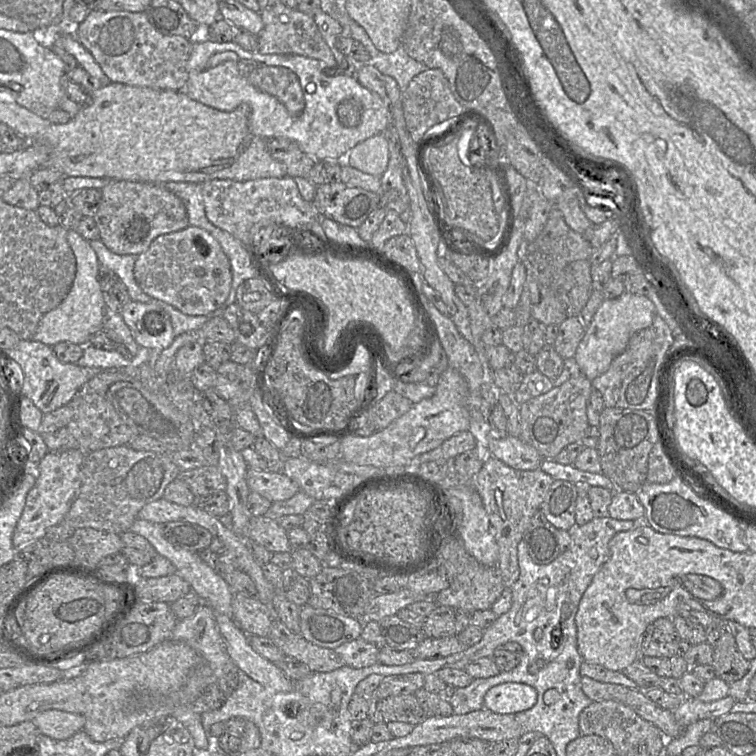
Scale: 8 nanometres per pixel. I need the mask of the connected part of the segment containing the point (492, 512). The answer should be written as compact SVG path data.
M486 455L482 468L473 479L473 487L481 497L499 548L497 568L506 583L513 583L519 576L518 544L532 517L540 510L553 481L540 468L518 470L492 455Z

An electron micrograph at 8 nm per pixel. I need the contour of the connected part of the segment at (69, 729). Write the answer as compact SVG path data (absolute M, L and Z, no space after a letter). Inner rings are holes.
M50 709L38 714L33 722L39 733L64 740L83 730L85 717L72 712Z

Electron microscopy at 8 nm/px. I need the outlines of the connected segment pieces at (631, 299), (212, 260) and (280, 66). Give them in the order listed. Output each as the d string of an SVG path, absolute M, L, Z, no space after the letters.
M625 291L617 298L605 299L595 312L576 349L574 359L580 373L591 381L604 373L613 359L624 351L631 336L650 326L655 315L655 305L644 295Z
M190 225L155 238L145 252L137 255L133 273L144 293L190 316L205 316L218 309L228 297L232 281L230 262L220 243L203 228Z
M203 35L193 42L188 61L188 75L188 81L183 91L191 99L221 111L232 111L241 104L247 104L250 107L249 129L254 135L267 140L279 137L290 139L316 161L343 161L355 145L374 135L383 133L389 125L389 111L385 102L376 93L363 87L355 76L346 76L340 73L337 66L336 68L330 68L319 60L301 55L262 54L258 51L245 50L235 42L217 42Z

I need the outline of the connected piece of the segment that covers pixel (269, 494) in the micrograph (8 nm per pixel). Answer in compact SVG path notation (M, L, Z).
M248 467L246 473L247 485L270 502L290 499L300 490L289 477L282 472L270 472Z

